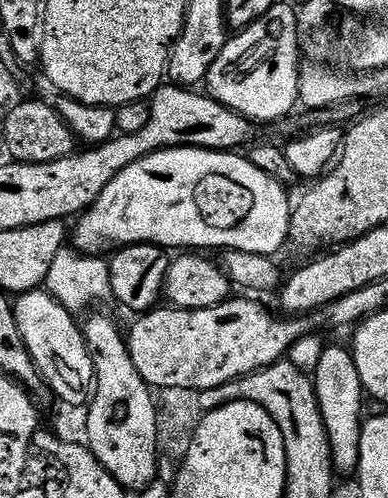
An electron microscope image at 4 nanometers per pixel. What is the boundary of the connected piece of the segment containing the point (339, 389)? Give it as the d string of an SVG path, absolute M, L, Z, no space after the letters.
M326 343L321 349L319 360L312 368L311 379L317 395L318 408L321 411L323 426L329 439L332 471L356 473L359 462L359 434L363 423L361 396L363 389L359 370L355 370L353 353L341 344Z

